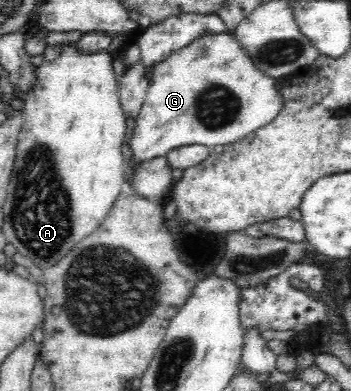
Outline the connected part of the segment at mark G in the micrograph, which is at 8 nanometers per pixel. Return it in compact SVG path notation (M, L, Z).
M229 33L202 35L190 45L179 49L165 60L154 65L149 74L149 87L141 106L136 127L130 139L132 159L126 161L124 179L132 187L132 166L166 156L172 149L186 145L204 145L209 149L241 140L250 132L256 132L282 111L283 98L276 90L276 81L258 71L246 52Z

